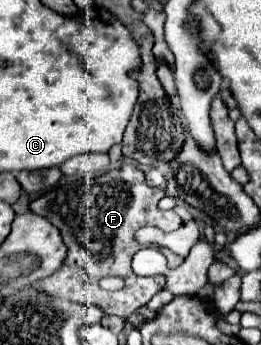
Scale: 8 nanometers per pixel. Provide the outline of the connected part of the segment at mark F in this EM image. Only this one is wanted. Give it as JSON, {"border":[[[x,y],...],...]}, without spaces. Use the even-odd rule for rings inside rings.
{"border":[[[128,163],[100,177],[78,177],[70,183],[56,185],[42,197],[34,199],[30,203],[30,211],[46,217],[54,227],[58,227],[68,247],[64,265],[48,279],[38,281],[36,289],[54,299],[66,299],[80,305],[96,305],[106,315],[118,315],[124,319],[144,307],[160,289],[164,289],[164,275],[138,277],[132,271],[132,257],[142,249],[142,245],[136,241],[136,231],[148,225],[162,231],[174,231],[182,225],[174,211],[158,209],[162,193],[162,189],[146,185],[144,173],[136,165]],[[106,275],[122,277],[126,287],[116,293],[102,291],[98,287],[98,279]]]}

